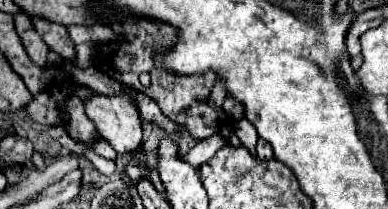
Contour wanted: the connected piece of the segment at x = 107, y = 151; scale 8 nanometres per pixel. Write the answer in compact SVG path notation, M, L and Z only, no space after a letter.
M98 140L94 146L92 146L92 150L96 152L96 154L100 154L100 156L104 156L104 158L110 158L110 160L114 160L116 158L116 154L114 154L114 148L106 142L106 140Z

